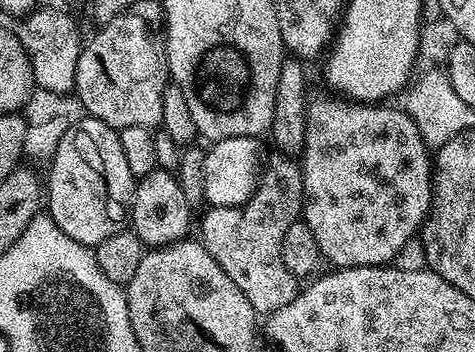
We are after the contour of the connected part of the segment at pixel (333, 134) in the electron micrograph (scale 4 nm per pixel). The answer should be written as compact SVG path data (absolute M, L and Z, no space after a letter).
M346 97L335 99L315 99L306 104L304 117L305 145L301 156L301 170L303 173L303 210L301 217L313 229L313 237L317 237L320 256L327 259L336 268L345 267L381 267L390 264L398 256L405 244L412 240L422 228L423 221L431 209L431 176L433 174L433 159L429 149L422 143L422 135L417 125L398 106L372 105L367 101L352 101Z

